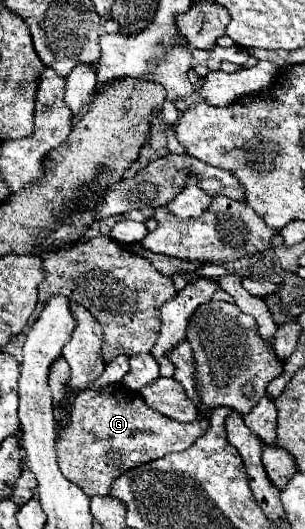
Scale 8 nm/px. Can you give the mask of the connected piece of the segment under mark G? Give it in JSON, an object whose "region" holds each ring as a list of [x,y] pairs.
{"region":[[[122,383],[106,389],[86,389],[72,403],[70,421],[58,433],[58,465],[62,475],[82,487],[90,497],[108,495],[112,479],[166,453],[188,449],[198,435],[206,433],[208,425],[208,417],[192,423],[168,419],[146,407],[138,391],[126,389]]]}

